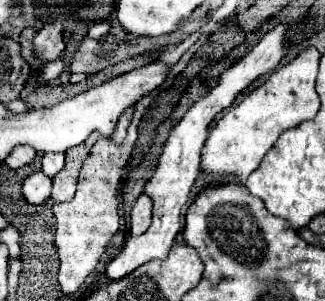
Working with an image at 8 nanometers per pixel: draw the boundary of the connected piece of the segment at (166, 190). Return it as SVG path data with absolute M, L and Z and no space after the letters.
M278 24L272 32L268 32L238 64L234 64L232 68L228 68L222 76L216 88L212 88L202 100L198 100L188 112L186 116L172 128L168 142L164 146L164 152L160 156L158 168L152 176L152 180L146 184L144 192L154 200L154 218L150 228L140 234L140 236L130 236L122 248L122 252L108 264L106 268L106 276L110 280L122 280L124 276L128 276L130 272L134 272L136 268L140 268L142 264L154 260L154 258L166 258L170 248L176 242L176 234L180 232L182 224L180 224L180 212L184 208L184 204L190 198L194 180L198 176L198 166L200 166L200 150L208 138L208 128L210 122L216 118L218 112L226 110L228 106L232 106L232 102L236 100L236 96L240 92L244 92L252 82L256 82L258 78L272 74L272 70L280 64L280 60L286 54L286 28L284 24Z

